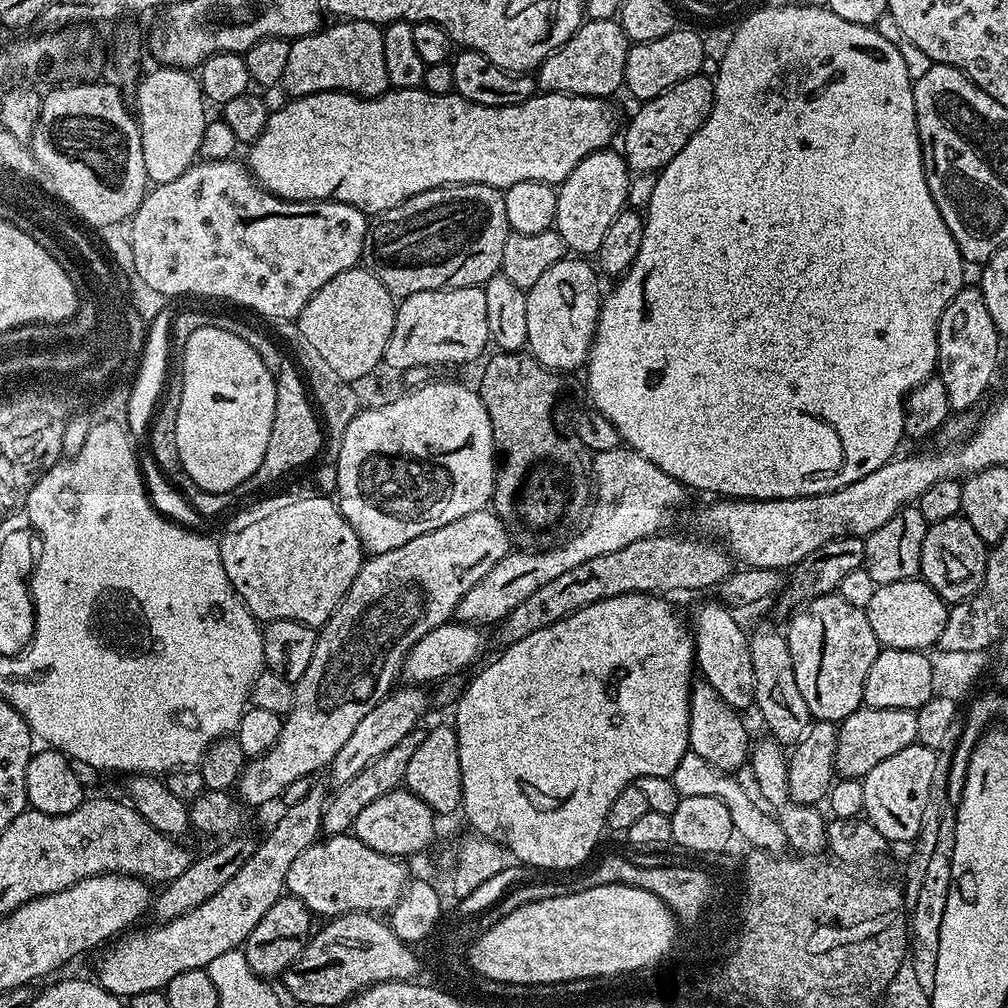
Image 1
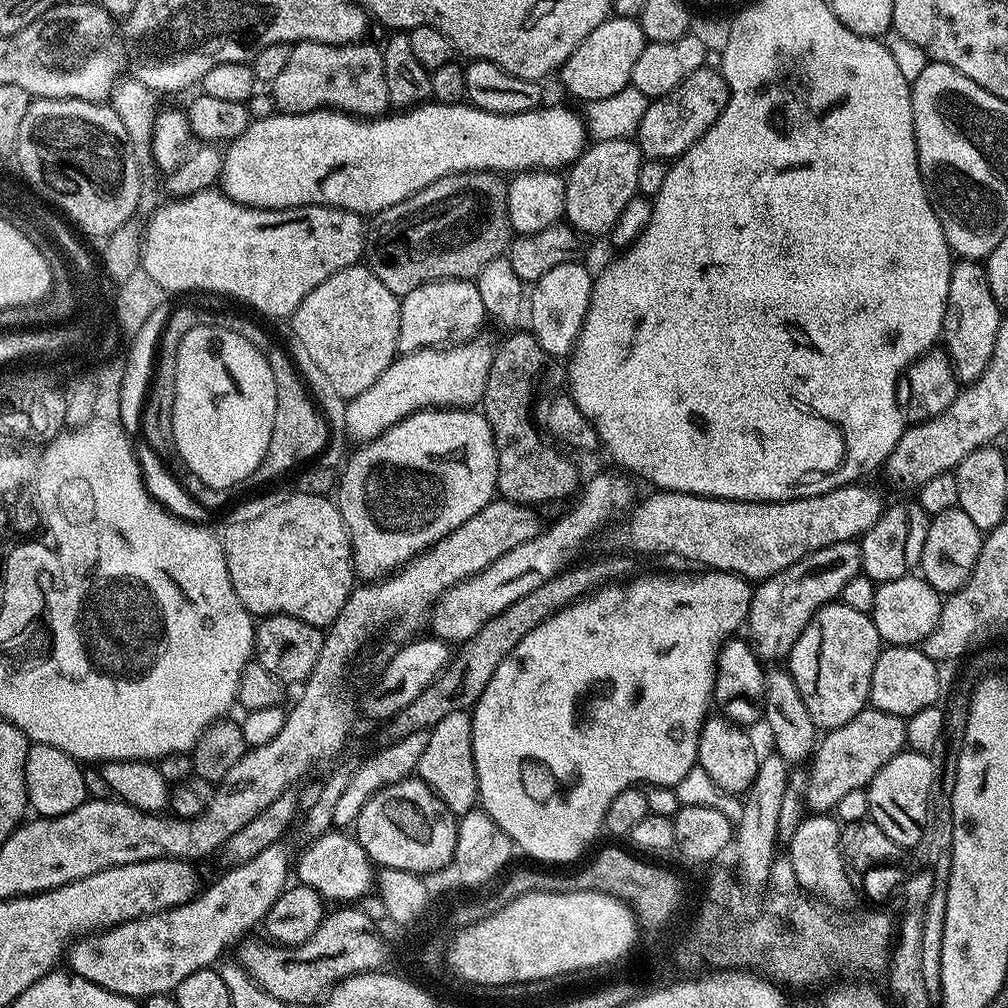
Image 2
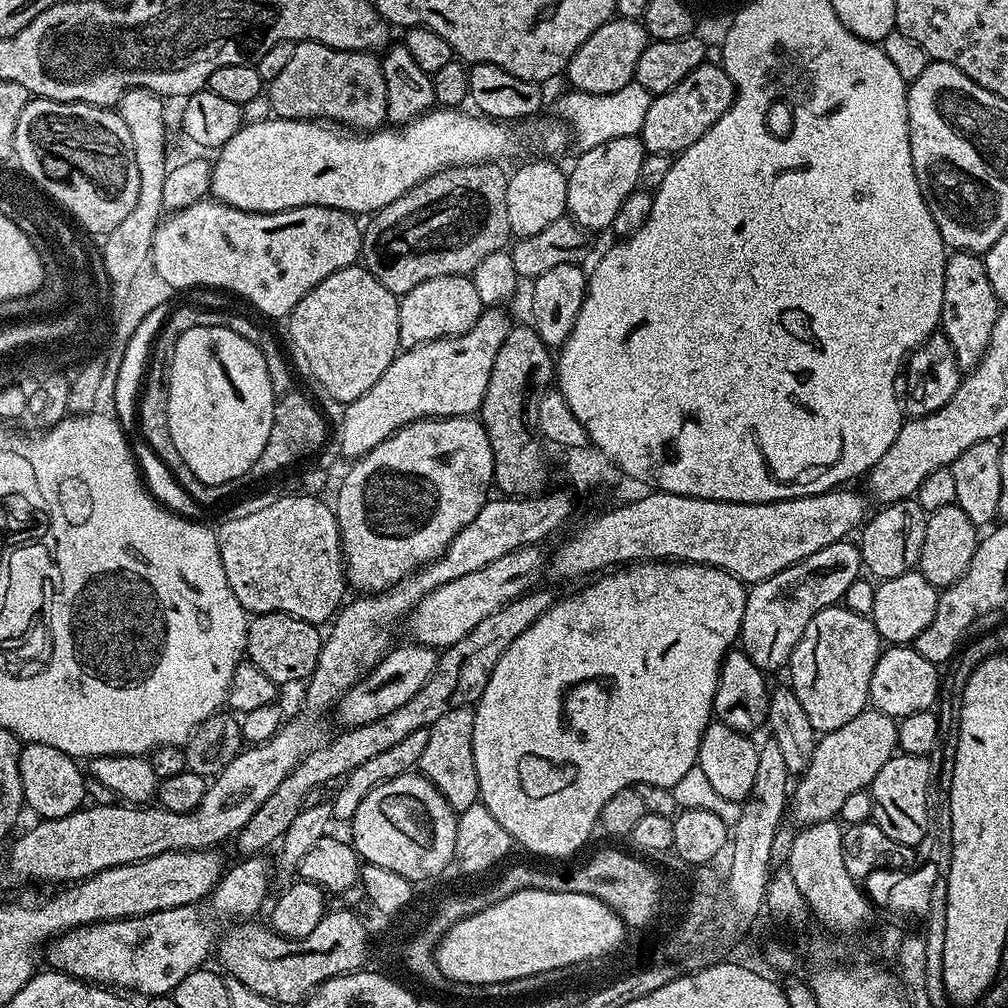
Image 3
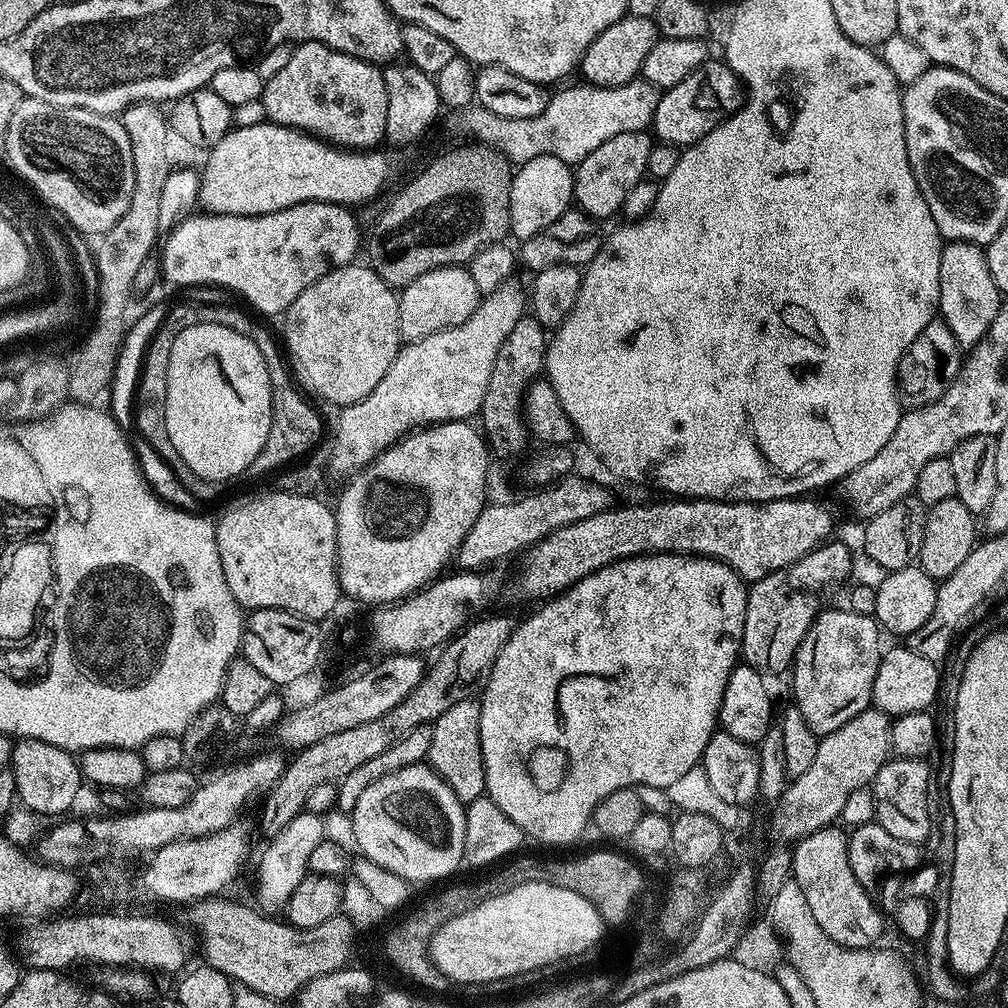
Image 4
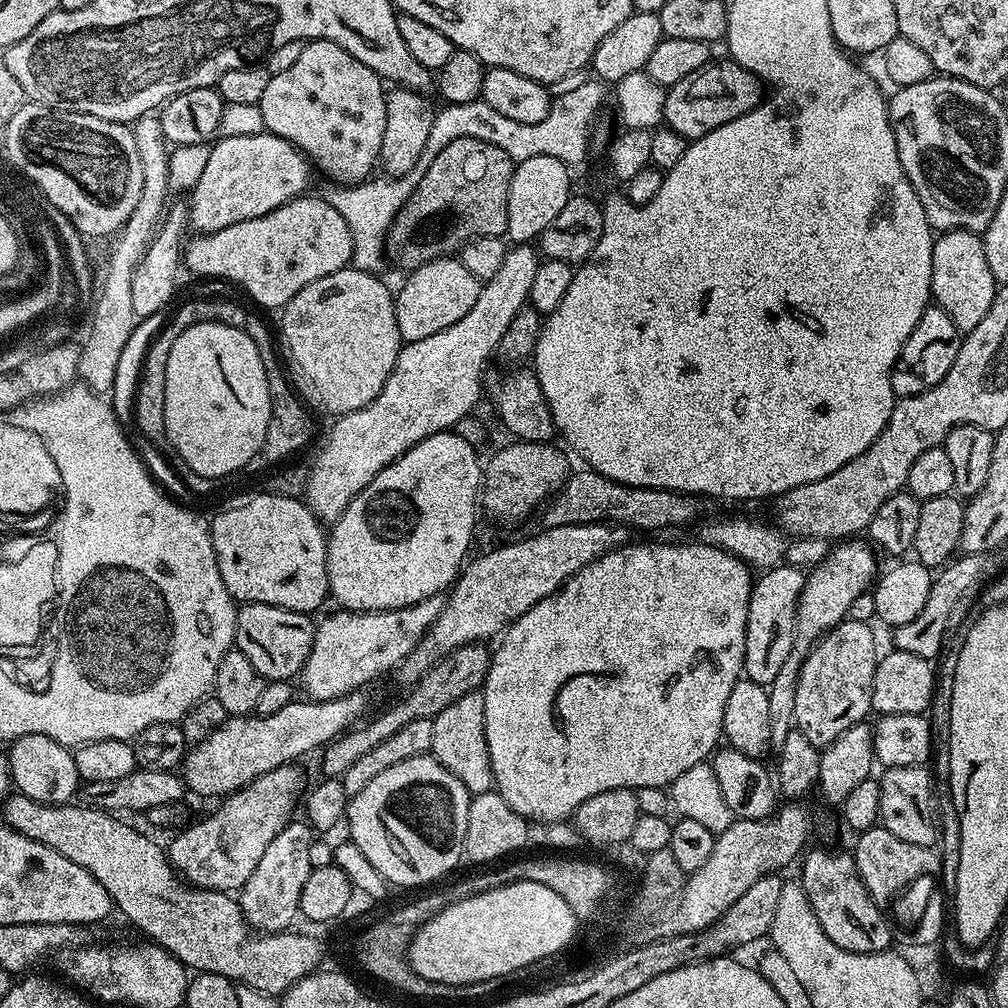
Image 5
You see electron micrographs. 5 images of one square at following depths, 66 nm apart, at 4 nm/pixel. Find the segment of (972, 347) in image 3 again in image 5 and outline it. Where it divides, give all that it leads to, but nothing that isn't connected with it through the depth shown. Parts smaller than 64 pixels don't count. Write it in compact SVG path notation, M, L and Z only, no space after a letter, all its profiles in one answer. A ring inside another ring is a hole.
M954 230L941 232L932 242L932 300L935 307L950 314L954 326L961 334L967 334L986 318L986 310L996 297L998 285L986 262L986 250L981 233Z

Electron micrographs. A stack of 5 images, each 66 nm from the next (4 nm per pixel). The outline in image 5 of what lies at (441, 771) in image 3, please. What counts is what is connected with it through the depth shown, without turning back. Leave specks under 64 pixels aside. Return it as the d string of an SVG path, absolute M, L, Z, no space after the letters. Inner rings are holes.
M477 690L458 698L442 710L442 714L431 719L434 726L434 742L431 755L436 757L462 786L472 795L493 791L492 767L490 766L490 750L486 746L486 702L483 691Z

